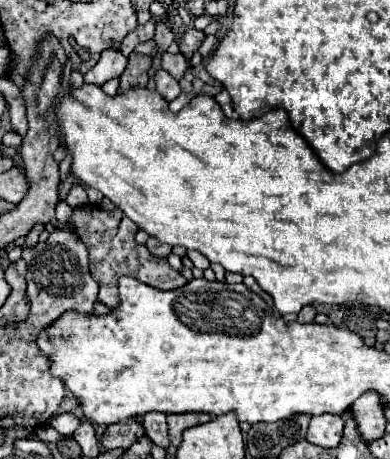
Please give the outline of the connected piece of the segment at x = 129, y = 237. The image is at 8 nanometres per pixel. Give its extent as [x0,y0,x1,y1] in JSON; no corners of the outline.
[68,205,186,307]

